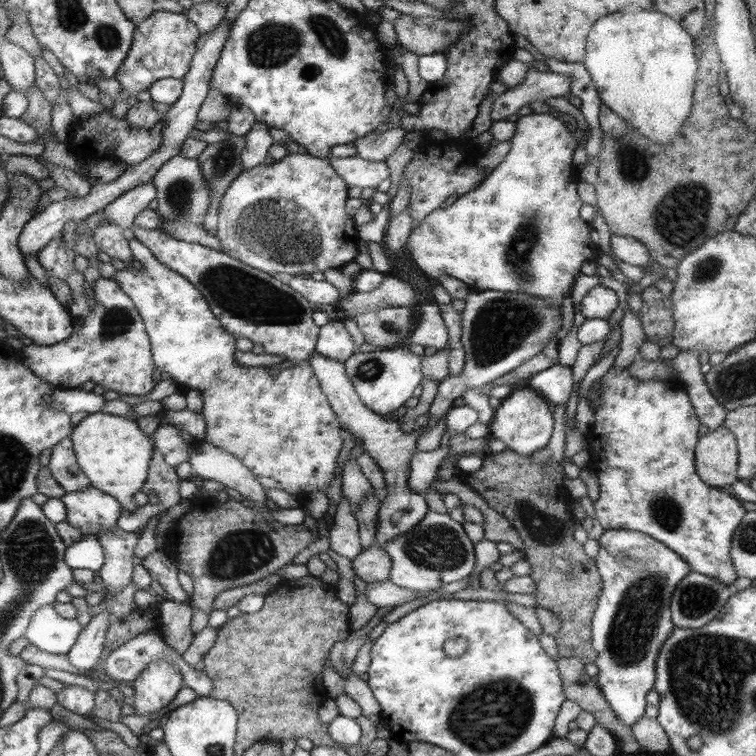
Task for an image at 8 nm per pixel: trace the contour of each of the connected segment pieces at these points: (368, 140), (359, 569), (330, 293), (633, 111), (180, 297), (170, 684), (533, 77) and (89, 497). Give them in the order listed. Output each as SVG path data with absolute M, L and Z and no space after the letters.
M400 127L380 132L380 134L373 130L353 142L356 148L355 155L369 162L381 162L403 142L405 134L406 132Z
M378 546L361 551L352 560L352 570L365 584L390 578L389 556Z
M293 275L286 283L291 290L298 291L307 302L333 305L339 299L339 289L327 281L315 281L310 276Z
M628 9L599 17L586 37L585 57L581 64L591 76L600 102L623 117L629 128L657 142L657 145L672 143L694 108L694 82L698 69L693 56L693 42L690 34L665 14Z
M128 236L128 247L133 256L136 264L140 264L141 268L136 270L134 267L127 267L121 271L115 271L115 282L119 282L119 286L122 287L123 292L129 296L131 302L134 303L138 313L143 317L145 323L146 333L150 335L151 350L154 352L155 368L169 374L170 379L177 384L177 386L183 391L197 390L199 396L202 398L202 410L200 416L205 422L204 441L215 449L219 448L233 457L238 458L241 465L256 479L256 482L263 488L269 490L283 490L287 494L293 494L293 496L308 496L310 492L327 490L327 486L333 476L335 476L335 468L337 468L337 456L339 456L339 450L341 450L341 428L339 419L336 418L336 414L332 411L330 404L326 398L326 395L322 393L322 389L319 386L318 379L314 375L314 371L309 366L308 361L299 361L293 365L293 368L280 370L276 375L269 374L269 370L266 367L245 367L239 365L234 361L233 354L235 350L235 337L227 330L223 329L222 323L219 322L219 318L215 317L215 314L210 310L210 305L203 298L203 295L199 293L199 290L195 286L191 285L191 282L183 278L183 275L179 275L177 271L169 269L167 266L163 266L163 263L159 263L155 259L155 255L151 254L151 250L145 246L144 243L139 242Z
M165 660L149 662L132 681L133 702L137 716L151 716L169 704L182 687L182 675Z
M519 48L513 52L514 60L528 67L523 83L516 87L507 88L505 92L497 95L491 110L492 122L503 120L507 116L515 116L521 106L540 106L545 98L559 98L566 96L571 86L571 80L566 75L555 74L551 71L538 72L534 70L531 62L532 55L525 49Z
M91 487L66 492L59 499L65 505L65 521L77 527L82 534L93 535L117 526L122 506L107 493Z

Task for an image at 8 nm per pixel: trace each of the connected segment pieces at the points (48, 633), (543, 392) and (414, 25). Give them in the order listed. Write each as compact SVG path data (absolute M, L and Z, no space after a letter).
M49 604L35 613L26 637L43 652L66 654L80 630L81 626L75 618L61 618L54 604Z
M556 363L529 377L529 380L527 380L527 386L529 386L531 390L535 390L541 398L547 398L547 402L551 402L552 406L565 406L573 392L574 376L569 367Z
M401 13L393 21L396 42L418 57L441 53L461 31L469 29L467 19L416 17Z

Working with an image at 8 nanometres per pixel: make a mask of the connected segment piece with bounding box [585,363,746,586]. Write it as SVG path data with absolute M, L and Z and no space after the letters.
M612 363L603 376L589 385L586 393L586 400L588 406L594 408L593 413L595 415L593 416L593 424L591 424L585 434L585 440L589 446L588 467L595 473L598 479L597 483L599 483L599 497L592 503L592 506L594 508L594 517L601 525L601 528L604 530L627 529L647 534L683 558L683 561L687 562L687 565L689 565L689 570L705 575L705 577L711 577L719 581L719 583L725 583L727 586L733 583L737 578L737 574L735 574L735 568L733 564L731 564L730 546L733 544L734 530L739 525L739 522L742 522L742 518L745 516L746 511L733 495L729 495L727 492L721 491L717 487L706 486L706 484L698 478L697 471L694 467L694 450L698 443L697 431L700 423L697 416L695 416L693 406L691 406L687 393L683 390L683 386L674 379L658 381L645 378L645 380L637 380L637 378L629 376L628 368L623 368L623 370L615 372Z

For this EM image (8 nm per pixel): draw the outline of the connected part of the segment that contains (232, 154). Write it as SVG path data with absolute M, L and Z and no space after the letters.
M219 121L216 123L216 126L226 130L229 133L228 138L207 144L204 147L203 152L197 156L197 162L199 162L199 170L201 170L201 174L203 174L203 180L205 180L207 188L211 190L211 195L209 195L211 200L208 202L208 206L204 211L205 215L203 215L203 229L205 229L207 233L211 233L211 235L215 235L217 212L221 196L223 196L223 192L225 192L225 188L229 186L230 181L242 171L240 155L245 148L245 138L243 138L243 136L235 136L235 134L231 134L231 132L227 130L226 121Z

